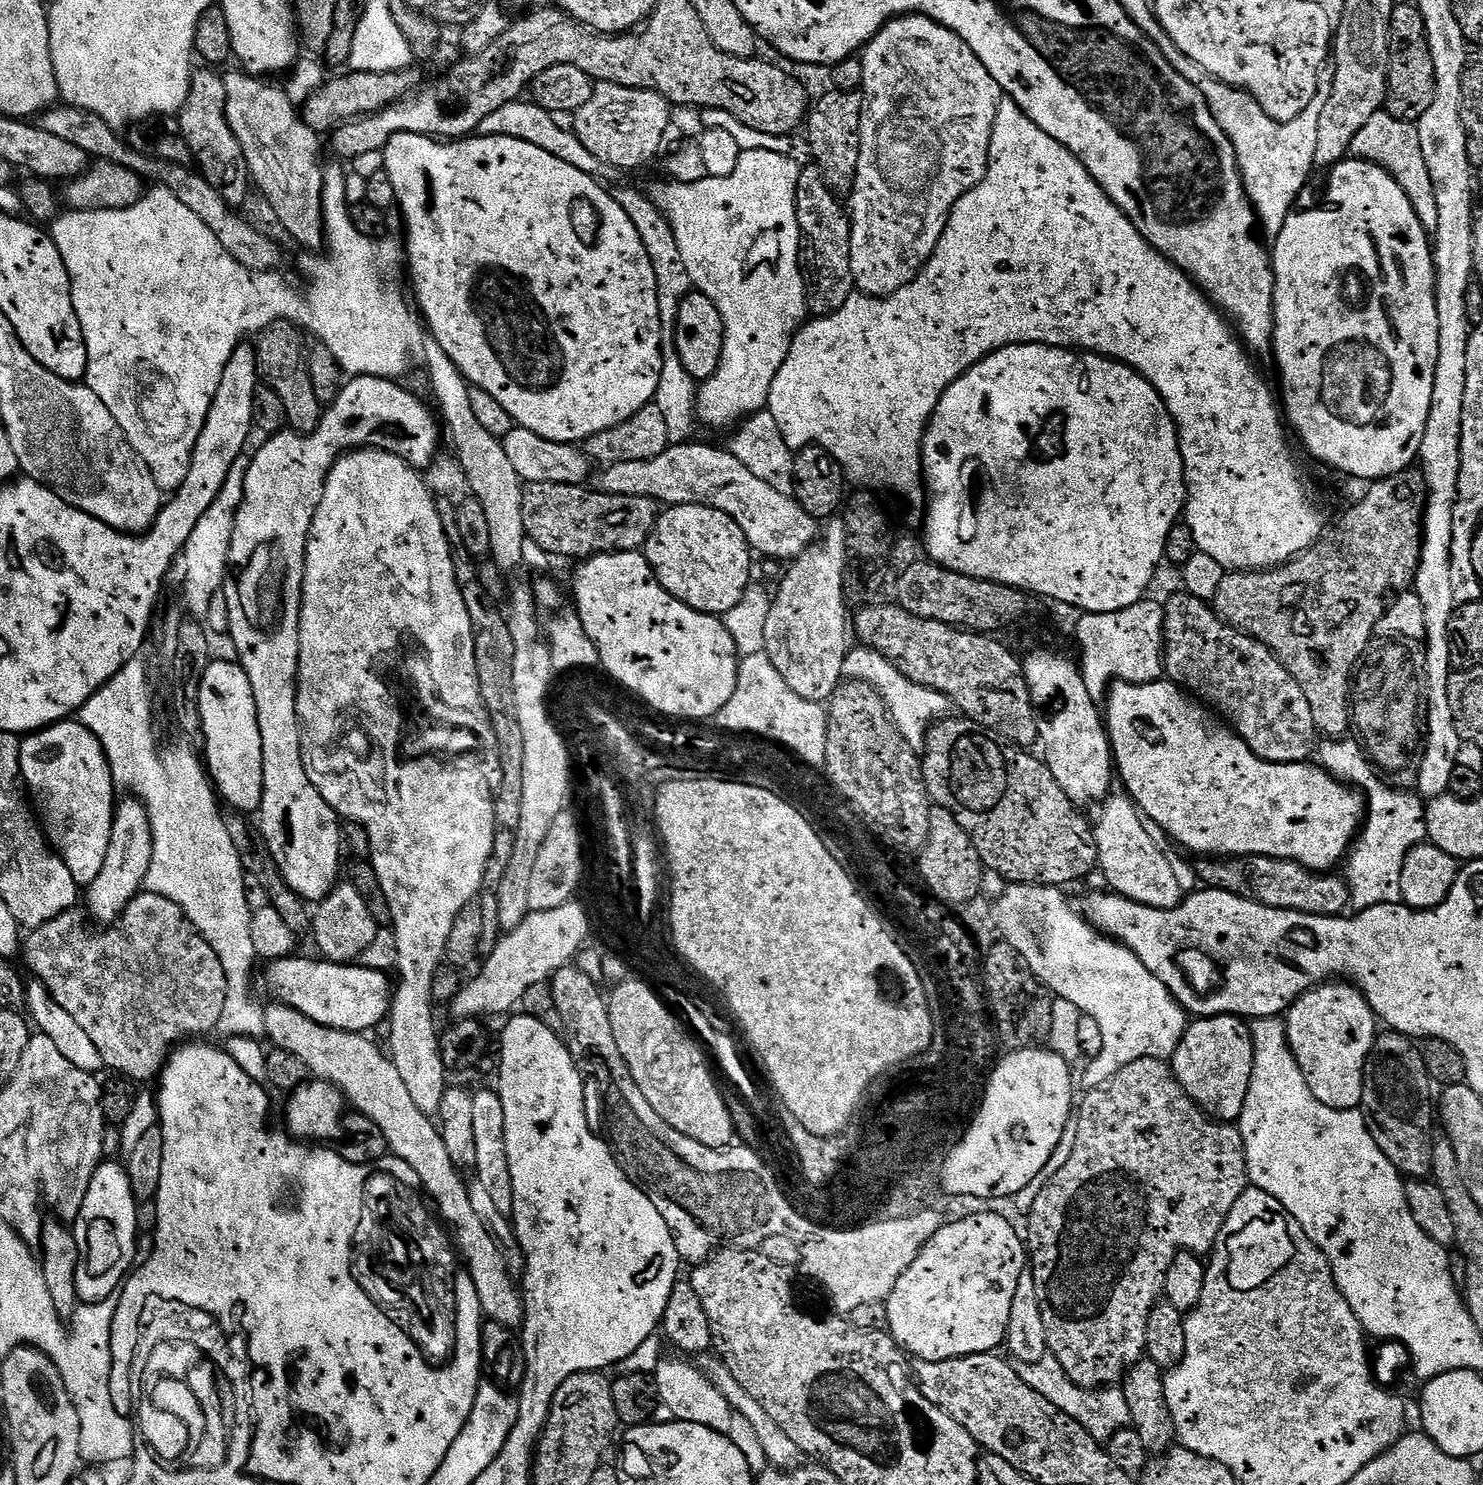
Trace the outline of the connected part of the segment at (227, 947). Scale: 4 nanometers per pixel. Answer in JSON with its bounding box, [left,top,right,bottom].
[78,659,269,1037]

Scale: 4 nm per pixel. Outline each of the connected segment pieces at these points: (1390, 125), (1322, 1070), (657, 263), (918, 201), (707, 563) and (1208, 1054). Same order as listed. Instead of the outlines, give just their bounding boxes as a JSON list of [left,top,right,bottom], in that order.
[[1349,110,1438,233],[1286,982,1378,1110],[611,186,698,444],[850,14,1002,298],[642,504,754,617],[1170,1017,1255,1122]]

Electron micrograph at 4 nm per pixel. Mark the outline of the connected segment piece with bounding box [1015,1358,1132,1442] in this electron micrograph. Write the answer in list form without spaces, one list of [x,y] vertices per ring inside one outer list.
[[[1051,1358],[1038,1361],[1037,1364],[1017,1363],[1015,1370],[1022,1378],[1022,1382],[1026,1382],[1026,1386],[1030,1386],[1030,1390],[1042,1394],[1042,1398],[1046,1398],[1046,1402],[1050,1402],[1054,1406],[1058,1406],[1058,1410],[1070,1414],[1070,1418],[1074,1418],[1074,1422],[1082,1425],[1096,1440],[1107,1442],[1114,1434],[1118,1434],[1118,1430],[1127,1428],[1132,1423],[1130,1409],[1120,1386],[1095,1390],[1078,1386],[1062,1370],[1060,1363]]]

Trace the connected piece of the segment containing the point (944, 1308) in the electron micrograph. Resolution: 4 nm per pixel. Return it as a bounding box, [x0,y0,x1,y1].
[886,1212,1026,1362]

